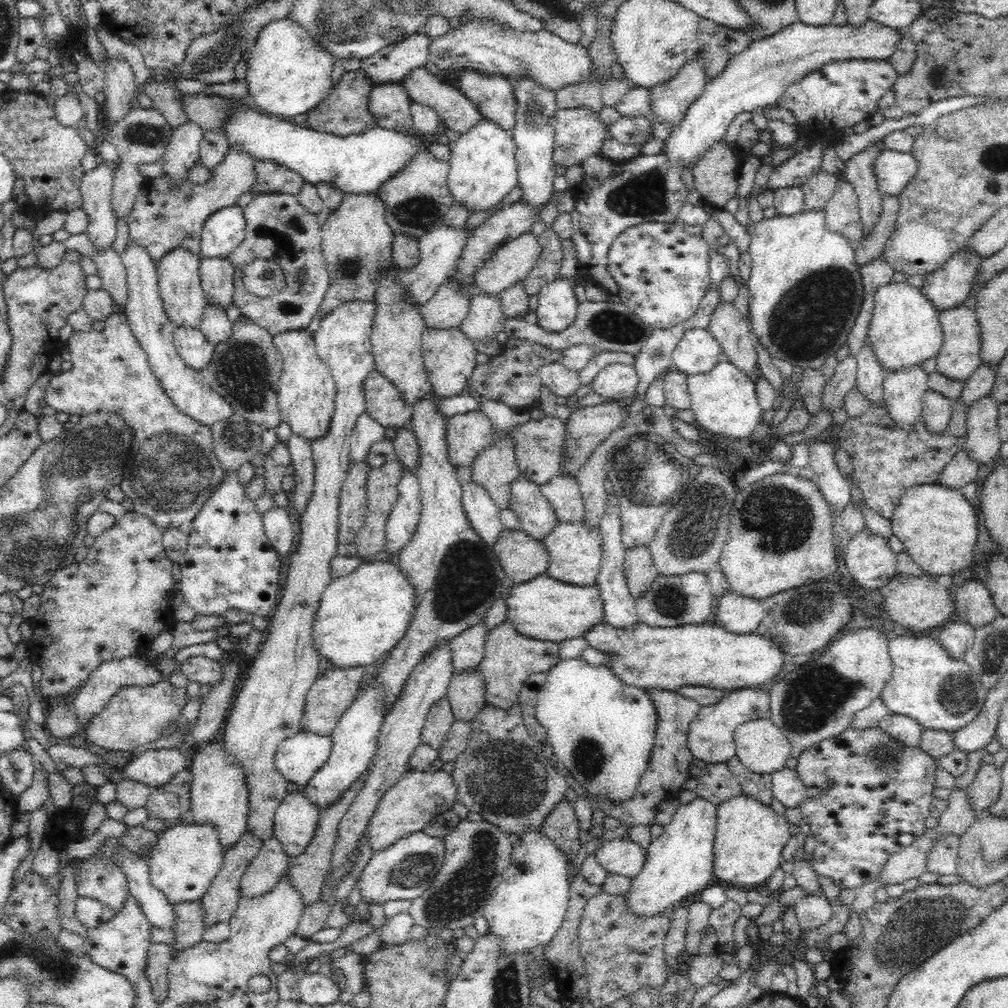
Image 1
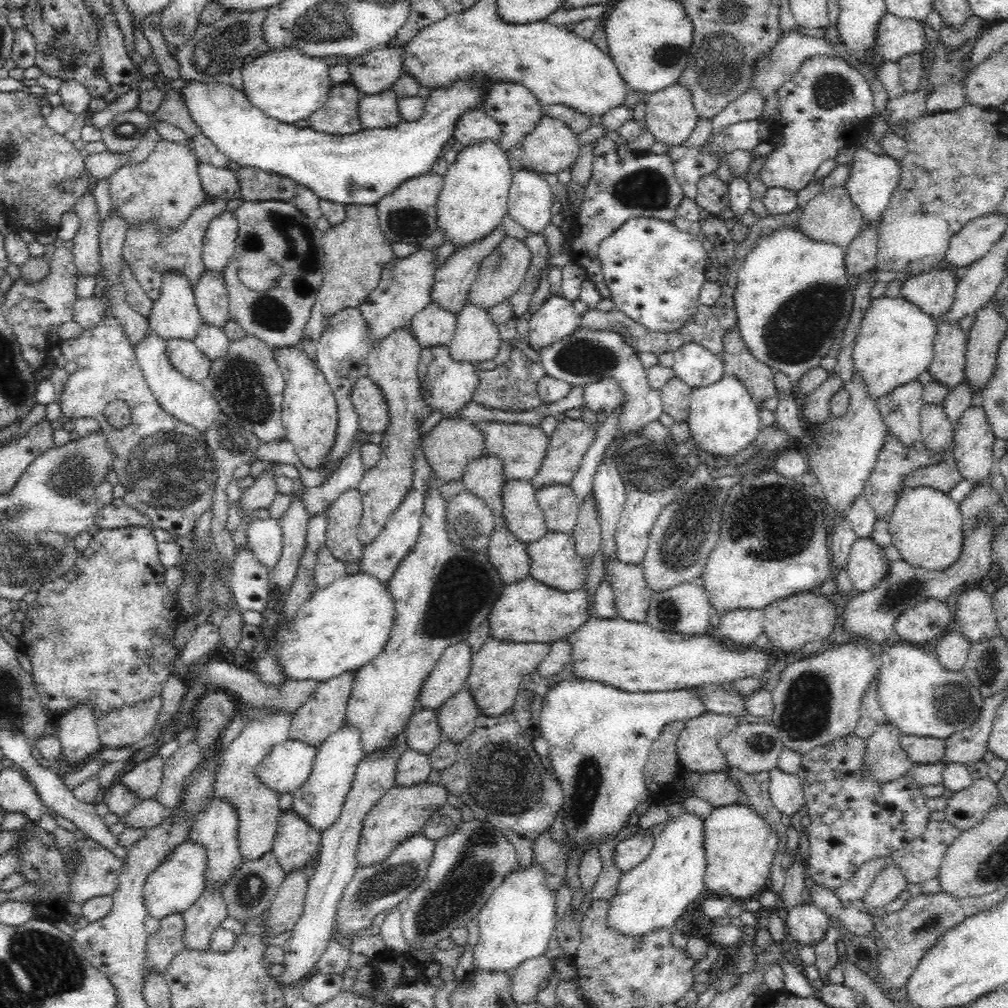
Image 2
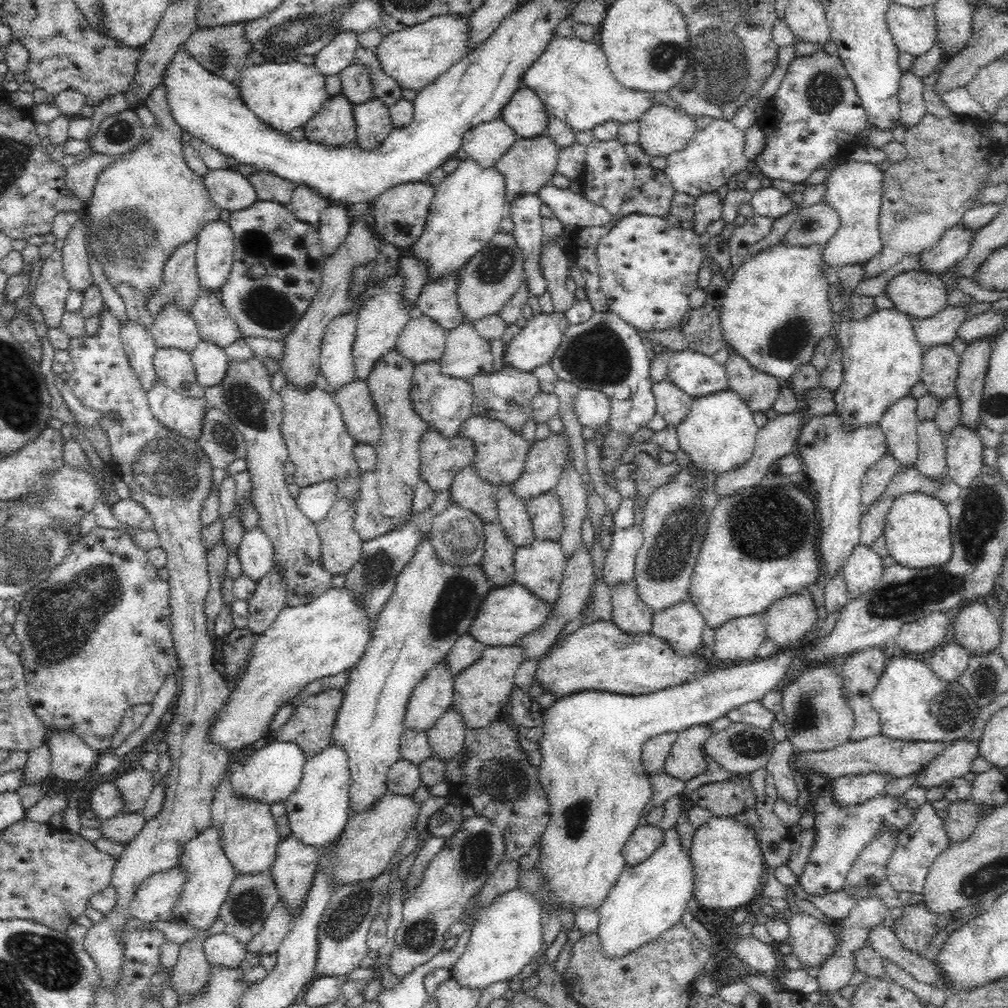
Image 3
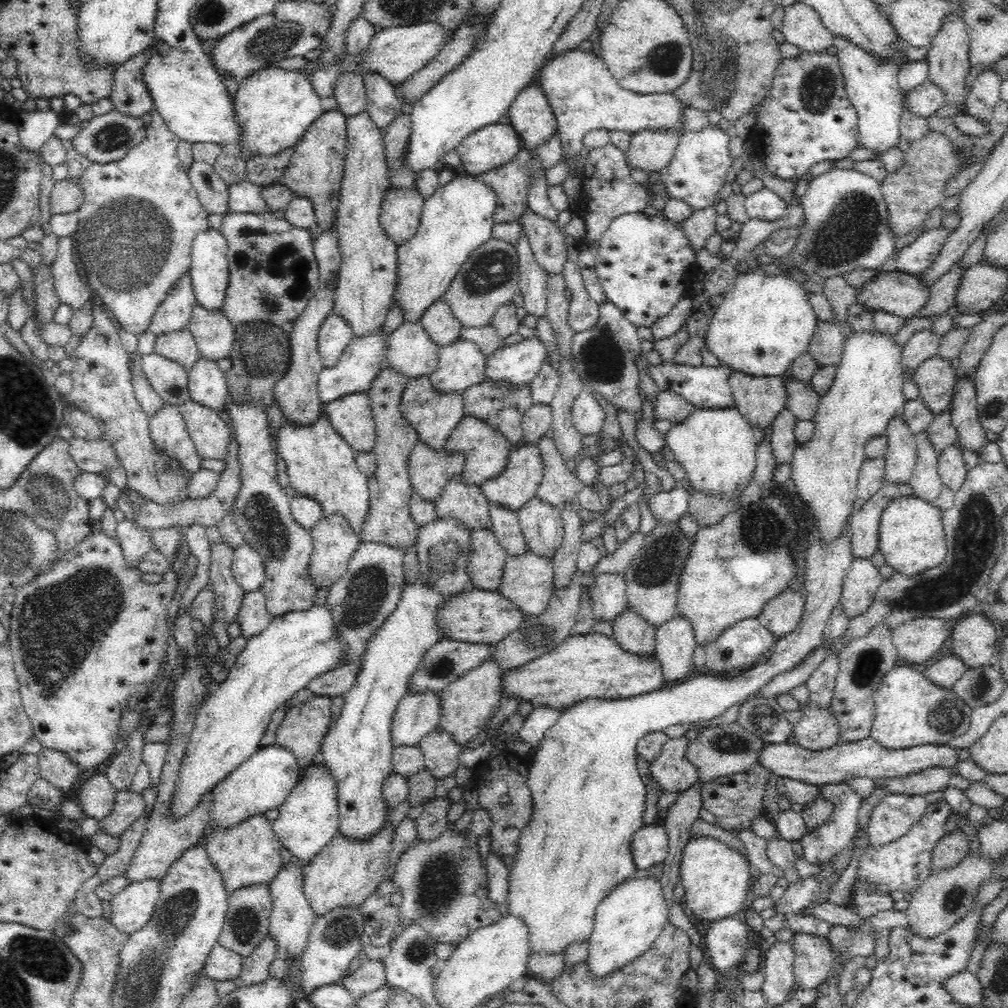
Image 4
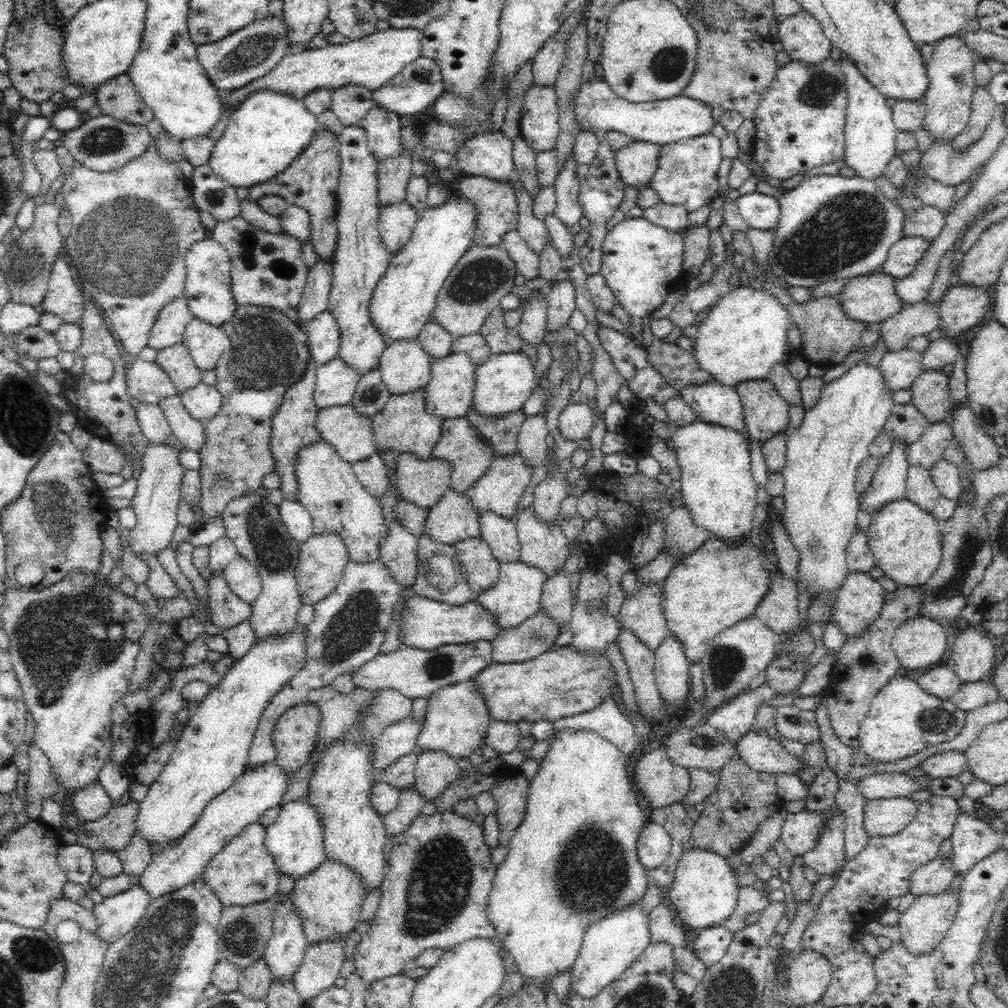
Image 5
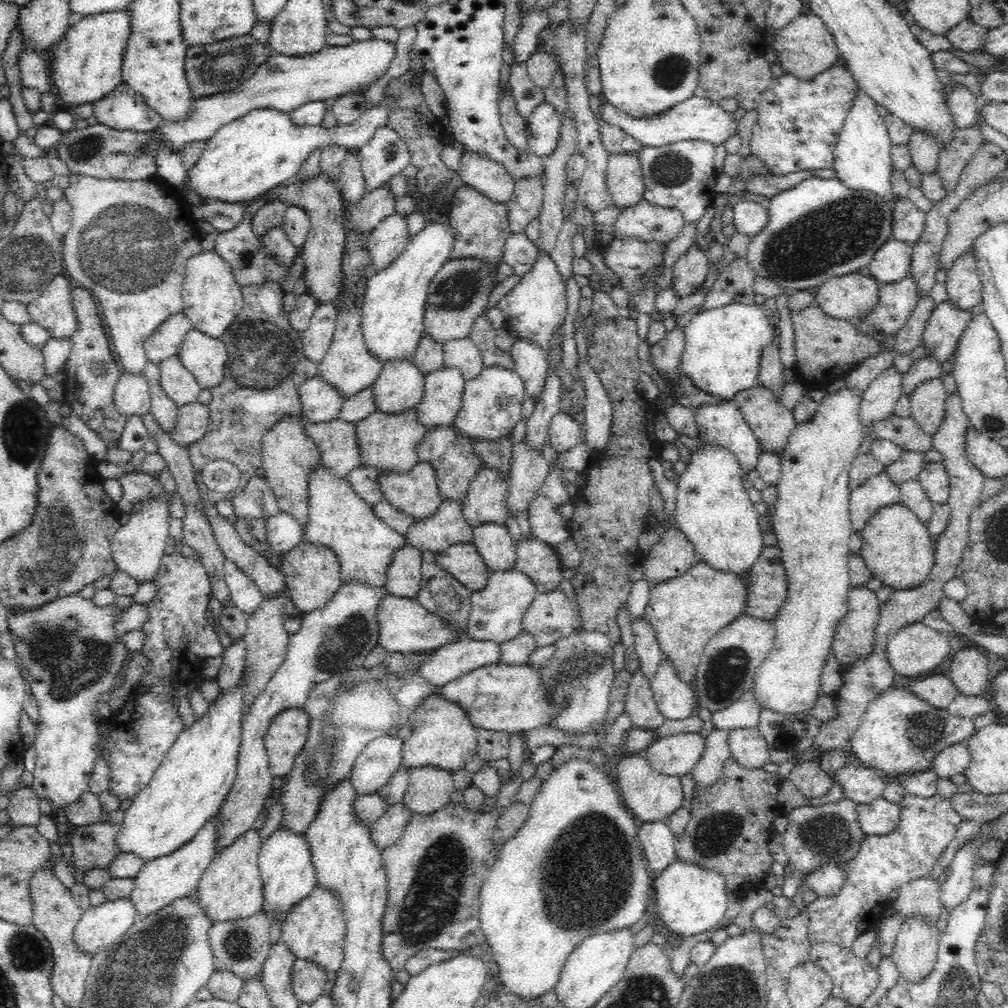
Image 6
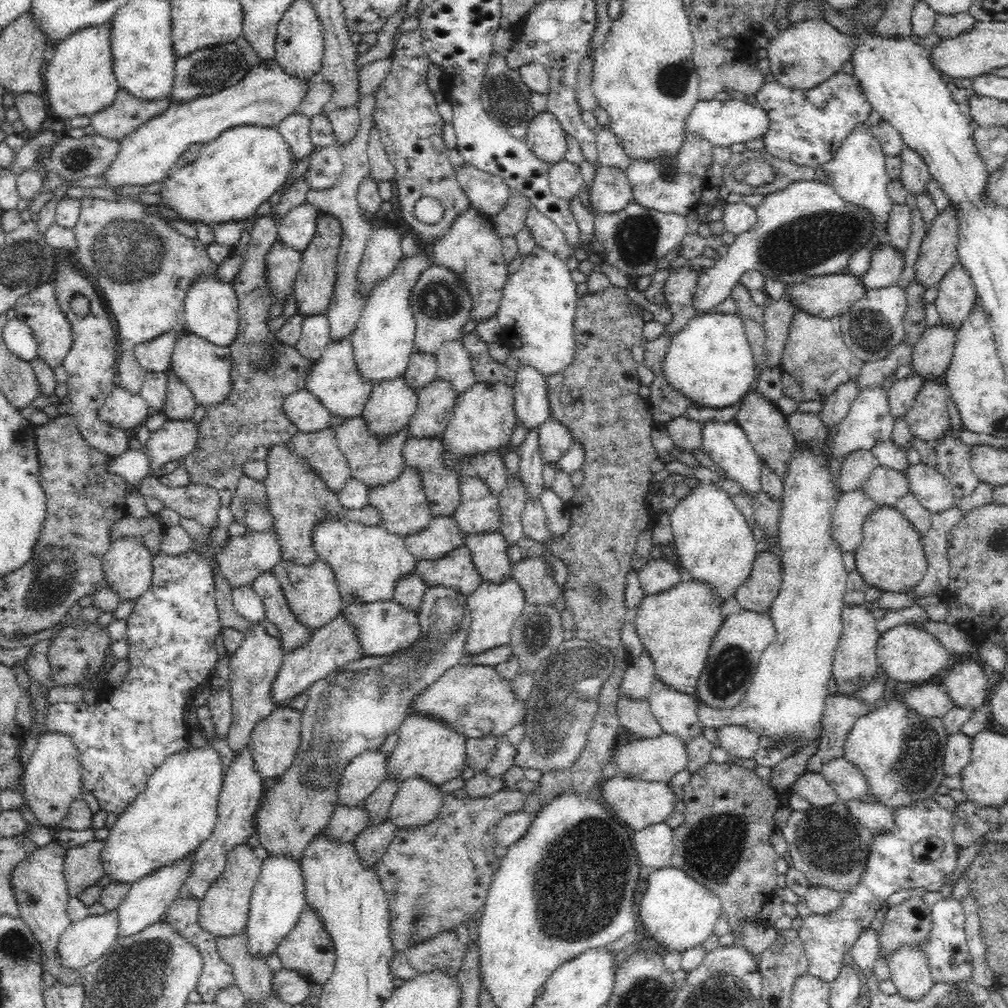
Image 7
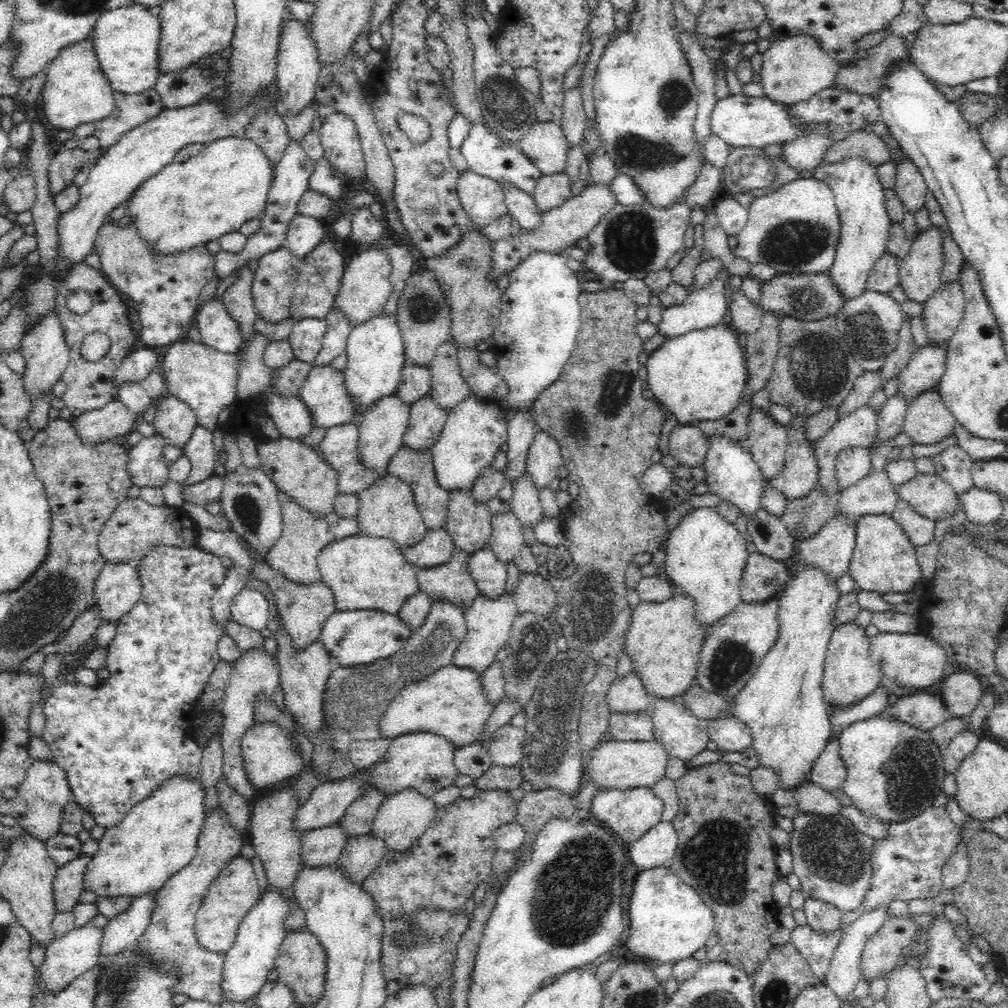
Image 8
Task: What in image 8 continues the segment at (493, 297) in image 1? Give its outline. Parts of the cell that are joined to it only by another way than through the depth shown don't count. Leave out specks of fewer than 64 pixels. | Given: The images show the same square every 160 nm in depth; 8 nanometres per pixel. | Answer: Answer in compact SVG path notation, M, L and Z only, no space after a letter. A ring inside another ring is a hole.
M429 395L411 404L409 425L403 444L414 450L430 449L440 436L448 416L448 409L438 406Z

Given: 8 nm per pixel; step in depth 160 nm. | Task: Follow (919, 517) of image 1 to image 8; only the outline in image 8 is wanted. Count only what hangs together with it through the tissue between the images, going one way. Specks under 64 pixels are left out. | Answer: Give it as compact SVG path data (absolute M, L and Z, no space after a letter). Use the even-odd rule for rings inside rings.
M871 514L856 520L856 544L849 564L849 573L855 580L855 587L878 594L904 592L915 588L922 575L918 565L916 547L900 523L888 514Z

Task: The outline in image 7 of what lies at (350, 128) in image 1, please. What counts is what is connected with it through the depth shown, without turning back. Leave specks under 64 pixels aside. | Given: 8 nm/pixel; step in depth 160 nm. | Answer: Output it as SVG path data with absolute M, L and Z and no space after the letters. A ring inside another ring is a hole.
M320 211L316 222L316 233L307 250L302 253L301 268L293 290L298 300L297 310L305 316L324 314L328 310L337 280L337 263L343 236L341 222L336 217Z

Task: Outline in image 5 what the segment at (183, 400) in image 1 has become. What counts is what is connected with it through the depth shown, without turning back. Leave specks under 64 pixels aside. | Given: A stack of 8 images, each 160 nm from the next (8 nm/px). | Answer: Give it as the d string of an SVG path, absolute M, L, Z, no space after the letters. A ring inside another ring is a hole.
M149 442L147 449L145 450L143 459L141 460L141 473L140 478L138 480L138 488L136 490L135 496L131 500L131 506L133 506L134 512L136 514L137 518L137 524L134 529L130 529L130 535L128 536L128 542L130 542L130 546L134 547L135 553L140 554L140 552L144 552L144 554L155 554L155 552L158 552L158 550L162 550L162 548L166 548L166 546L169 546L170 541L172 540L172 535L174 534L174 530L176 530L177 521L176 516L178 516L177 508L178 504L180 504L180 501L183 500L183 494L182 492L182 480L184 480L184 473L186 470L186 467L180 463L179 456L182 451L184 451L185 448L179 443L178 446L175 446L175 444L166 444L165 442Z

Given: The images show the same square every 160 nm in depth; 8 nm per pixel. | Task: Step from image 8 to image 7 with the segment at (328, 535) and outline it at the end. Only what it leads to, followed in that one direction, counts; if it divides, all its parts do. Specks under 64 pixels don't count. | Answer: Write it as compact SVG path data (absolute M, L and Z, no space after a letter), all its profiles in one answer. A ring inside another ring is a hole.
M287 443L272 444L268 448L264 462L267 466L267 476L263 482L269 500L269 511L272 513L274 528L282 549L284 560L296 564L310 566L317 558L317 552L312 546L312 526L324 520L326 512L339 514L342 519L363 522L366 526L378 525L381 512L371 504L355 511L344 508L336 492L330 491L324 479L310 466L306 458L302 458L287 447Z

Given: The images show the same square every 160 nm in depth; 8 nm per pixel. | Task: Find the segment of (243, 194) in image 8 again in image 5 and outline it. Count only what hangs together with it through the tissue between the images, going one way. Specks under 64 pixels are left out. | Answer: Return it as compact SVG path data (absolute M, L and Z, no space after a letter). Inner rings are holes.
M421 56L407 64L402 72L391 78L384 86L373 90L372 94L373 102L403 117L416 114L416 112L427 112L434 98L444 90L440 65L433 58ZM267 88L252 90L233 110L224 134L215 141L209 165L228 184L250 188L280 174L308 146L318 128L317 115L306 108L303 98Z

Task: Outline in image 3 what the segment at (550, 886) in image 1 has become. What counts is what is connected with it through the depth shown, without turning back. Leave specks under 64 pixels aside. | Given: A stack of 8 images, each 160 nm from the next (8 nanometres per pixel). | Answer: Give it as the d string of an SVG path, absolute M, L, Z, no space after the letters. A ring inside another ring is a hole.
M519 887L512 888L504 894L498 895L490 906L486 907L472 924L471 934L467 936L468 944L462 957L454 964L451 976L458 981L458 984L468 988L486 988L493 982L502 982L512 976L516 976L521 970L538 954L543 944L543 913L542 902L537 895L533 895Z

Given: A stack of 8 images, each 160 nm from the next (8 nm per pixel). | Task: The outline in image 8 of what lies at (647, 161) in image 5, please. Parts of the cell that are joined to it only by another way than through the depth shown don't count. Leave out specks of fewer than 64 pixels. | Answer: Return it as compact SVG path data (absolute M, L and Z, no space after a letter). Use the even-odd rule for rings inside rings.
M589 184L583 188L578 196L571 197L562 203L561 206L552 208L544 213L542 226L536 232L521 232L522 235L515 238L508 236L498 241L494 247L492 256L492 277L498 279L505 273L510 273L524 258L537 251L548 251L553 254L571 248L575 241L584 239L597 222L600 221L612 208L616 208L618 201L614 197L611 184Z

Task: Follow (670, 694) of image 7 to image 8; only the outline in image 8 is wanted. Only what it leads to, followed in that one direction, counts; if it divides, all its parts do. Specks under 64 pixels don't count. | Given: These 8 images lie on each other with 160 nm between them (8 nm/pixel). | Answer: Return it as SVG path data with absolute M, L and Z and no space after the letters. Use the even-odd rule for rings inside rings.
M650 698L649 711L655 740L664 744L668 755L688 762L706 749L709 722L684 709L675 698Z

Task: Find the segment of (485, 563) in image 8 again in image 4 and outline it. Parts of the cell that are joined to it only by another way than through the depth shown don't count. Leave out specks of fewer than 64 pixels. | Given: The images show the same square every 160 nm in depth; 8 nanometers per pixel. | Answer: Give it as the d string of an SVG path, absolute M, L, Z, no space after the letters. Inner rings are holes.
M490 504L491 531L496 535L498 542L512 556L520 556L527 551L527 542L524 538L517 511L513 511L501 504Z

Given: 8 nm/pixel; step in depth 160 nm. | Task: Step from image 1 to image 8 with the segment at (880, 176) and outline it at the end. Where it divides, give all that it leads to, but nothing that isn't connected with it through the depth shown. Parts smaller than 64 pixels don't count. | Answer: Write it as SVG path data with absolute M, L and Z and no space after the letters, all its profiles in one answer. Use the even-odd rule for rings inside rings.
M812 176L800 177L750 203L747 226L737 235L737 246L731 252L751 265L768 265L780 275L829 273L841 236L832 189ZM723 266L708 287L691 288L682 304L663 307L662 320L657 324L659 332L666 335L666 339L672 339L676 336L682 337L682 334L687 334L691 330L702 330L702 328L725 322L728 317L729 276L728 267Z

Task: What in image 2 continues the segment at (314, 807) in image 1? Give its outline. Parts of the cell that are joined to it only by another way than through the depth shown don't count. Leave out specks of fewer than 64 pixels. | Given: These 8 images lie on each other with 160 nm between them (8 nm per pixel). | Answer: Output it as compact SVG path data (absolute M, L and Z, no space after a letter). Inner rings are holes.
M293 808L281 812L271 851L286 874L304 866L321 848L321 832L300 817Z

